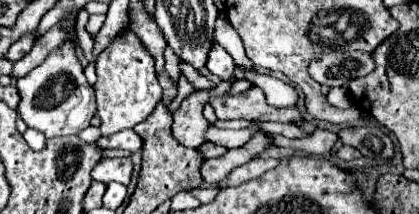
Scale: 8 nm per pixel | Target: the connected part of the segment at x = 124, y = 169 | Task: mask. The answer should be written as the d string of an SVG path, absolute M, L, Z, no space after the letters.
M124 157L124 159L102 159L94 171L92 171L92 179L94 181L102 181L102 183L110 183L110 181L120 181L124 185L130 183L132 179L132 159Z

